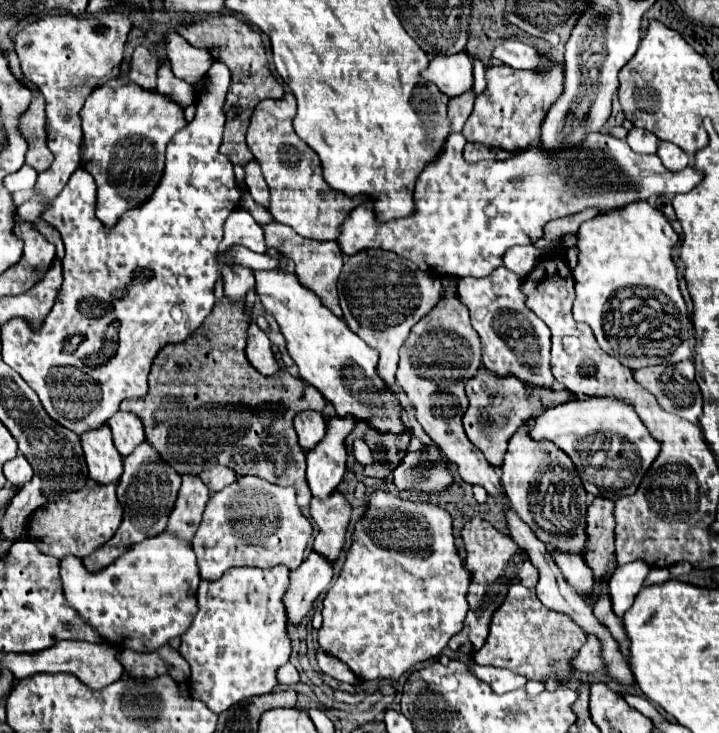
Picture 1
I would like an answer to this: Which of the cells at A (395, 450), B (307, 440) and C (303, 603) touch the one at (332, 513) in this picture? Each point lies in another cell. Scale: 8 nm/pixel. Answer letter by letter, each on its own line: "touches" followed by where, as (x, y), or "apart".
A: apart
B: apart
C: touches (322, 556)

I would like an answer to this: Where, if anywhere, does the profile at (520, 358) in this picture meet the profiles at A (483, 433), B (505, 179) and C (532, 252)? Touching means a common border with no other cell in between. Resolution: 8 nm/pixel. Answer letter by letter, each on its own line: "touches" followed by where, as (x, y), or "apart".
A: touches (515, 379)
B: touches (483, 276)
C: touches (513, 271)

